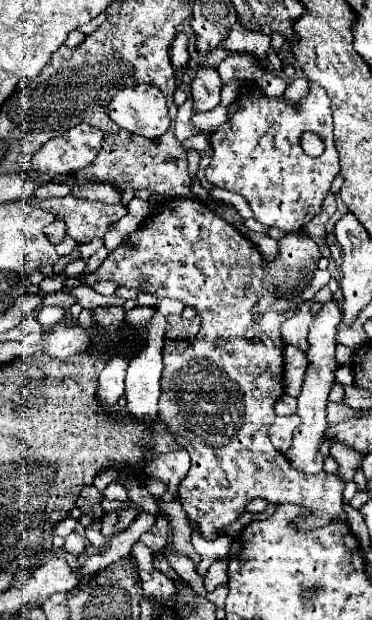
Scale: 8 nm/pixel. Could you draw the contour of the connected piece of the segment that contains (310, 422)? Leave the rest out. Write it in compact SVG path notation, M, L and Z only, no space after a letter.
M335 300L321 304L319 312L313 316L313 322L309 326L309 334L307 334L307 372L305 372L305 382L301 388L301 394L297 398L297 416L301 418L301 426L297 426L297 434L293 434L293 444L287 450L287 460L295 470L307 472L307 474L319 474L323 468L323 454L319 452L321 446L321 436L327 430L327 396L333 388L335 382L335 334L341 322L341 308Z

